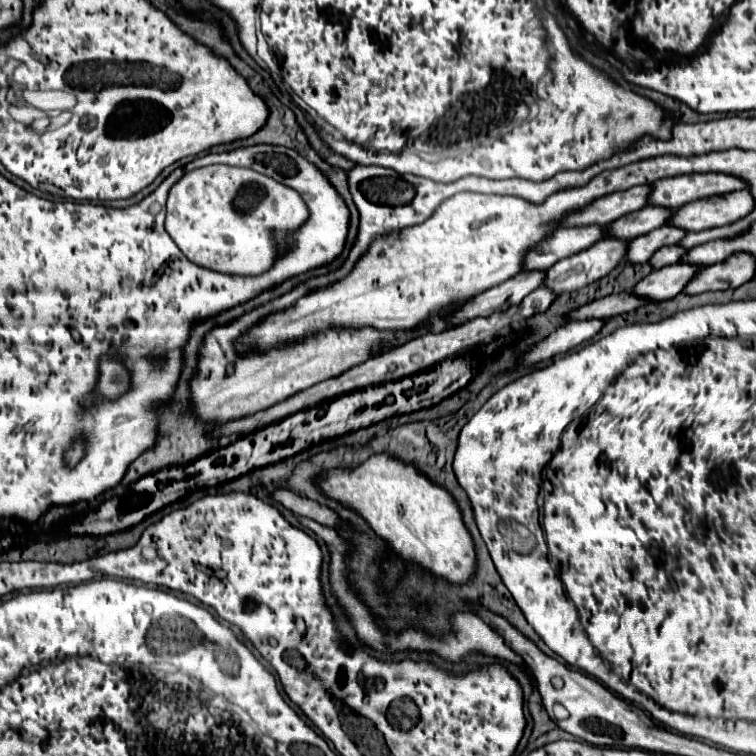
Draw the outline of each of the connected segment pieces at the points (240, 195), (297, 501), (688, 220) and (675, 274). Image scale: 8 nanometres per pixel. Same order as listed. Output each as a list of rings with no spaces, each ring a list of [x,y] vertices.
[[[214,164],[186,172],[170,188],[166,230],[192,262],[224,274],[256,276],[274,264],[290,242],[288,234],[306,218],[308,208],[296,190],[248,168]]]
[[[276,488],[274,494],[272,494],[272,498],[274,498],[276,502],[280,502],[284,508],[292,510],[294,514],[298,514],[298,516],[312,518],[312,520],[316,520],[316,522],[320,522],[320,524],[324,524],[324,526],[330,526],[330,528],[338,524],[338,518],[336,518],[336,514],[334,514],[330,508],[326,508],[326,506],[314,502],[314,500],[302,498],[302,496],[298,496],[298,494],[294,494],[292,490]]]
[[[748,190],[728,192],[722,196],[702,198],[674,210],[672,222],[668,226],[682,228],[686,232],[700,232],[724,224],[732,224],[752,212],[754,200]]]
[[[680,262],[672,266],[664,266],[660,270],[652,270],[632,288],[632,294],[644,296],[644,300],[652,300],[652,302],[670,300],[684,290],[684,286],[696,274],[696,270],[698,266],[680,264]]]

